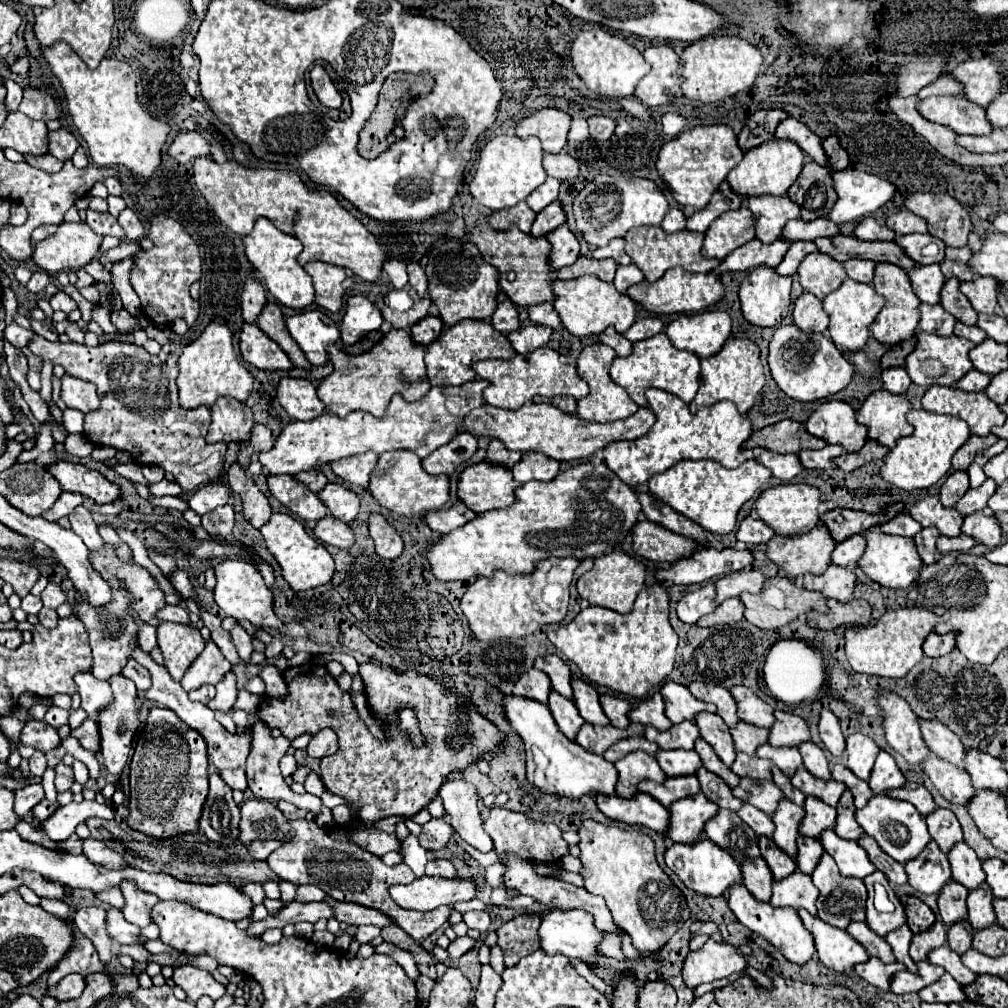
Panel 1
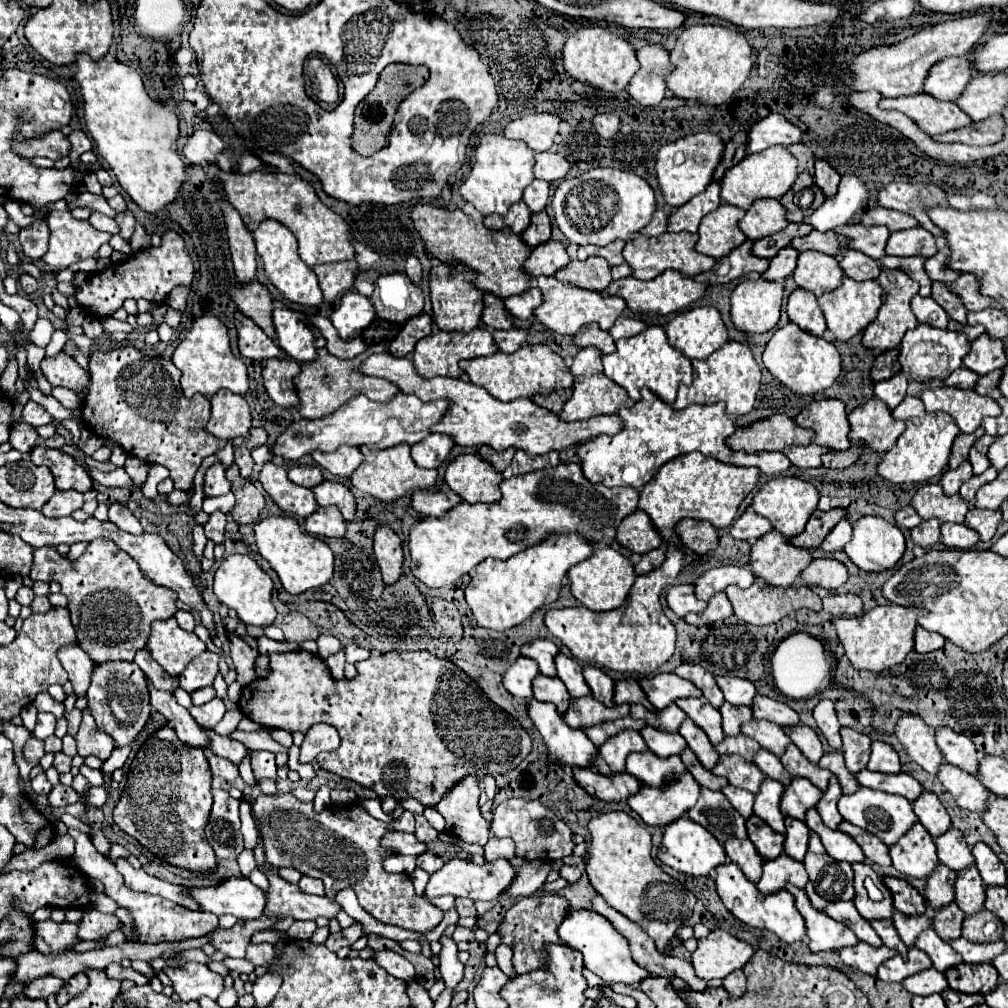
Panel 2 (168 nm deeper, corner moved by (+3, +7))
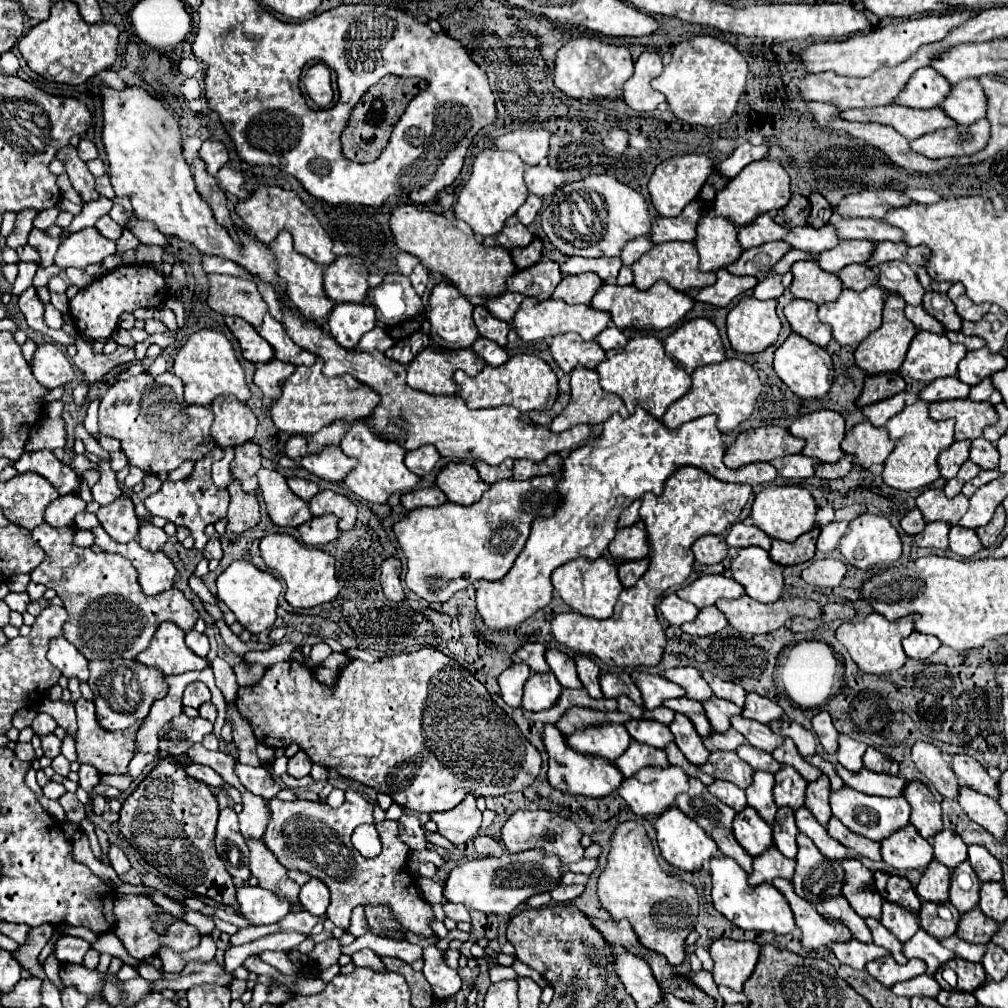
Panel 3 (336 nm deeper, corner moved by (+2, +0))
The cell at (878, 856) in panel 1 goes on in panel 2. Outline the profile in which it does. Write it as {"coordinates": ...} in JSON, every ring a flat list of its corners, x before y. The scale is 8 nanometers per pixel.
{"coordinates":[[842,822,842,824,838,826,838,830,850,834,850,836,860,844,860,848,862,848,864,854,866,854,866,858,870,858,874,864,892,866,892,858,890,858,890,854,888,854,888,846,886,846,884,842,880,842,874,834,862,830,862,828,858,828,858,826,850,824,850,822]]}

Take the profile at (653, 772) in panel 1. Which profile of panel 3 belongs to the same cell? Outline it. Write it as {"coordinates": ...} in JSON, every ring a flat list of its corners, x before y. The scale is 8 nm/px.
{"coordinates":[[593,725,593,729,583,729,581,733,567,735,569,747,579,753,599,755,607,761,615,761,629,747,631,735,623,725]]}

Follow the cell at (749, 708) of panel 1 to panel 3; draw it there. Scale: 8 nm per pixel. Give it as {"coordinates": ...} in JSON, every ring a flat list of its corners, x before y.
{"coordinates":[[705,671,705,673,703,673,703,679,707,681,707,685,711,687,711,691,713,691,717,697,721,697,721,699,727,699,727,701,733,701,735,705,743,707,747,691,745,691,741,685,737,685,737,683,731,683,731,681,723,681,723,679,715,677,715,675,711,675,709,671]]}

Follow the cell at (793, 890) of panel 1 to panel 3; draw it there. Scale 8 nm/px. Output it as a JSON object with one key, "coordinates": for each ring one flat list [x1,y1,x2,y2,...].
{"coordinates":[[767,849,761,853,761,857,753,859,753,873,749,875,749,885,761,885,761,883,771,883,775,877,783,879,793,879,795,871,795,861,781,857,777,849]]}

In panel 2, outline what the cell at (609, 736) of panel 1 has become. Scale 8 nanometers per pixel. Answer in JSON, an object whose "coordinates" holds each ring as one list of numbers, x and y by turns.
{"coordinates":[[588,696,588,698,572,700,570,710,566,714,566,720,574,730,584,730,586,732,588,728,592,728,596,724,618,720,618,718,626,718,628,714,630,714,630,706,628,704,606,708,604,704,596,702,592,696]]}

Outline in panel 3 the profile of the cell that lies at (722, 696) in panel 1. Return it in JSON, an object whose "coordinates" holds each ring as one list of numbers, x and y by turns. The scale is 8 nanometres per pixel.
{"coordinates":[[673,667,663,673,665,679,681,685,685,689,685,697,695,699,695,701,705,701,713,697,713,691,701,677,701,673,695,667]]}

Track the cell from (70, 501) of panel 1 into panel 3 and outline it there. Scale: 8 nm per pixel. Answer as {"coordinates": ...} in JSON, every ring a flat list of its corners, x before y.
{"coordinates":[[63,495,45,509,45,523,51,527,69,527,77,513,85,511,85,501,77,495]]}

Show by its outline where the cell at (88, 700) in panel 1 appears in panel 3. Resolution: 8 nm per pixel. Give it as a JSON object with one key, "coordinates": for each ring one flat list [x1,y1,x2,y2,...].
{"coordinates":[[55,637,49,641,49,653,47,659,65,675,65,677,77,677,79,681,89,679,89,667,87,659,73,647,65,637]]}

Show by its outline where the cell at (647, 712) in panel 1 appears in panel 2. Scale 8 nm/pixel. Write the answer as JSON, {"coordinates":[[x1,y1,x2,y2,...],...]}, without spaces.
{"coordinates":[[628,676,628,678,620,680,620,682,616,682,614,702,616,702,616,704,642,704,642,706,646,706,648,710,656,712,656,708,648,702,644,690,640,688,638,680,632,678,632,676]]}

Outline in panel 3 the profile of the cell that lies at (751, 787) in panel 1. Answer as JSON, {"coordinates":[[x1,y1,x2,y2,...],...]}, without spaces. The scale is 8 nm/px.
{"coordinates":[[733,751,711,753,709,759,701,765,701,769,715,779,731,781,741,789,747,789,753,781,753,769,745,765,745,761,741,761]]}

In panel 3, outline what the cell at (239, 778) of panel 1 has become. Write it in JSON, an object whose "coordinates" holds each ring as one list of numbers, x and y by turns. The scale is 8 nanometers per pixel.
{"coordinates":[[189,763,185,767,185,773,187,773,187,777,193,777,193,779,197,779,197,781,209,785,209,787,221,787,223,785,223,779,211,767,207,767,207,765]]}

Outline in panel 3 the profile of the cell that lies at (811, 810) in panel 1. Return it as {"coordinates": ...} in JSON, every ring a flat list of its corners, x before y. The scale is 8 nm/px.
{"coordinates":[[783,765,777,773,775,773,775,787,773,787,773,795,775,795,775,803,777,807,791,807,797,809,803,805,805,801,805,779,789,765]]}

